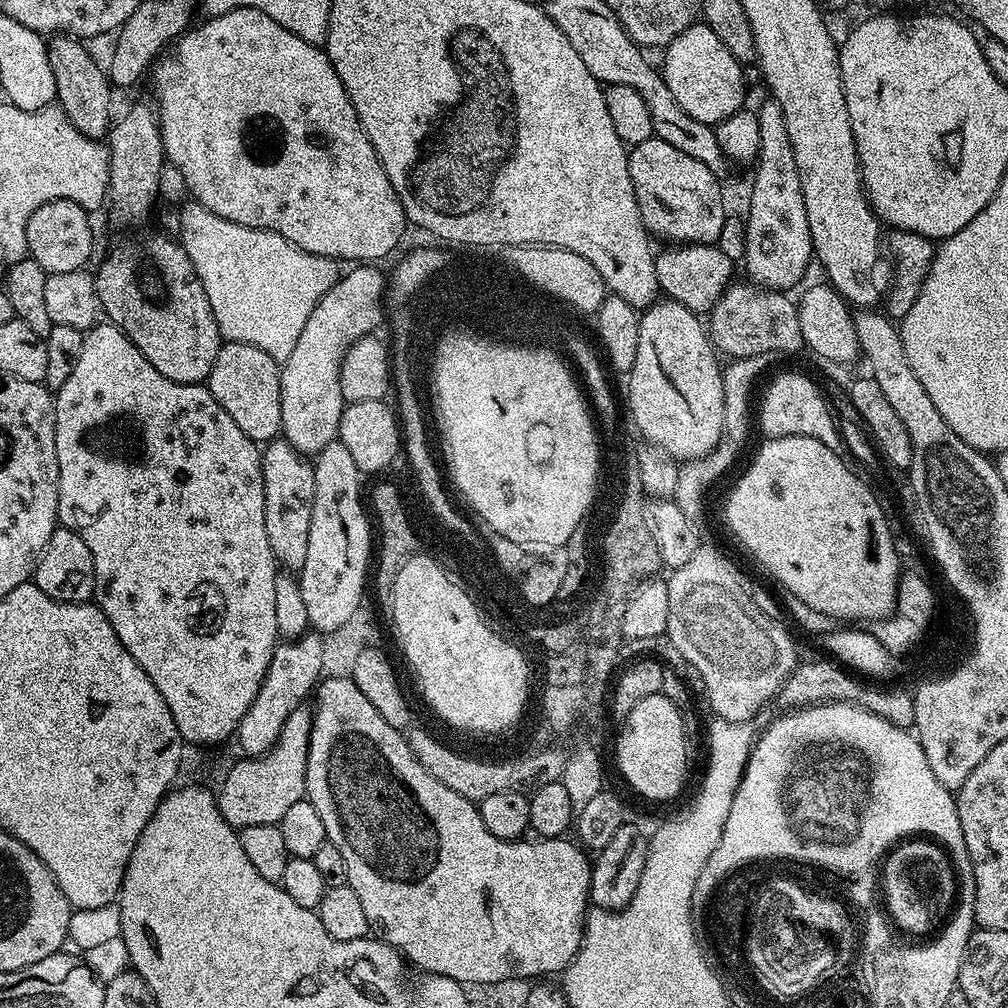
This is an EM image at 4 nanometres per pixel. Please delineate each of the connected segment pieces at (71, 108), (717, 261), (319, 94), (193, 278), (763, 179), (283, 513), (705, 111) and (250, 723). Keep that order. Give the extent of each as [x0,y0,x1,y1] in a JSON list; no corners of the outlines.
[[47,34,112,140],[655,242,734,314],[150,8,406,262],[94,235,222,384],[742,99,814,293],[260,438,314,573],[662,22,745,126],[234,634,325,757]]

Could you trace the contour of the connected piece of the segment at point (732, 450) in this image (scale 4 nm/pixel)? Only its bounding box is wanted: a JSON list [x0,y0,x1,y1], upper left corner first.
[672,351,784,525]

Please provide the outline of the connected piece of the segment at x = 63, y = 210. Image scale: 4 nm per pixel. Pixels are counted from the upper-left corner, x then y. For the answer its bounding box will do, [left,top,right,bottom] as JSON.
[26,200,92,274]

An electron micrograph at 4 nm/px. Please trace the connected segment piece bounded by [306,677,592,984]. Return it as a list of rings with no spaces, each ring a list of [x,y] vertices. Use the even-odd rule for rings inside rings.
[[[330,677],[319,681],[318,687],[314,692],[314,711],[312,713],[312,730],[310,732],[310,746],[308,747],[308,761],[306,762],[306,798],[314,806],[314,810],[318,810],[318,814],[322,814],[322,826],[326,826],[326,834],[328,835],[327,843],[338,846],[338,850],[342,854],[342,858],[346,858],[346,878],[348,879],[348,887],[354,890],[354,894],[358,894],[362,906],[366,910],[366,918],[369,925],[378,931],[379,939],[385,944],[389,944],[391,948],[395,948],[405,961],[412,960],[417,969],[421,973],[431,974],[434,976],[445,976],[446,978],[454,978],[458,983],[464,982],[482,982],[494,983],[500,982],[503,979],[524,979],[531,981],[533,978],[548,978],[551,972],[557,974],[563,973],[568,965],[575,960],[580,943],[584,941],[584,925],[586,923],[586,913],[590,908],[588,899],[588,891],[590,890],[590,878],[592,877],[592,860],[589,853],[585,851],[579,843],[573,842],[568,838],[557,838],[554,840],[545,840],[543,838],[533,839],[533,844],[528,841],[528,838],[519,840],[499,840],[494,838],[494,834],[490,834],[490,830],[486,830],[486,822],[482,822],[482,814],[479,807],[473,801],[462,798],[462,794],[458,794],[454,790],[450,790],[450,786],[446,786],[442,782],[438,782],[438,778],[434,778],[434,774],[430,774],[426,770],[426,766],[422,766],[422,762],[418,762],[418,758],[414,754],[414,750],[410,750],[408,745],[408,737],[403,731],[394,726],[390,726],[390,722],[386,722],[386,718],[382,718],[382,714],[378,714],[378,710],[374,710],[374,705],[366,698],[366,694],[362,694],[362,690],[358,690],[358,686],[351,678],[346,677]]]

